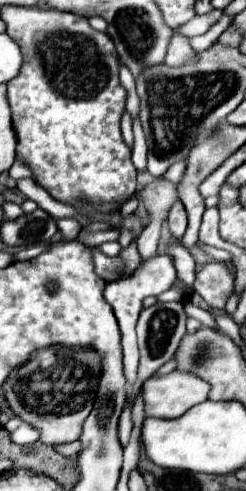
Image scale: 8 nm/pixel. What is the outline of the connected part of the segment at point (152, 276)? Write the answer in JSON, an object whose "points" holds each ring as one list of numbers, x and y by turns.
{"points":[[157,255,151,261,145,261,143,267,139,265,137,271,129,277,129,279,121,279,121,281,111,281,105,287,105,299,107,303,113,307,115,317,119,321,119,329,121,329,121,345,123,345,123,365,125,365,125,377,127,383,131,385,137,377,137,363,139,363,139,351,137,351,137,337,135,337,135,323,141,311,141,299,149,297,149,295,161,295,163,291,167,291,169,287,173,287,173,283,177,281,177,275,173,271,173,261,167,255]]}

